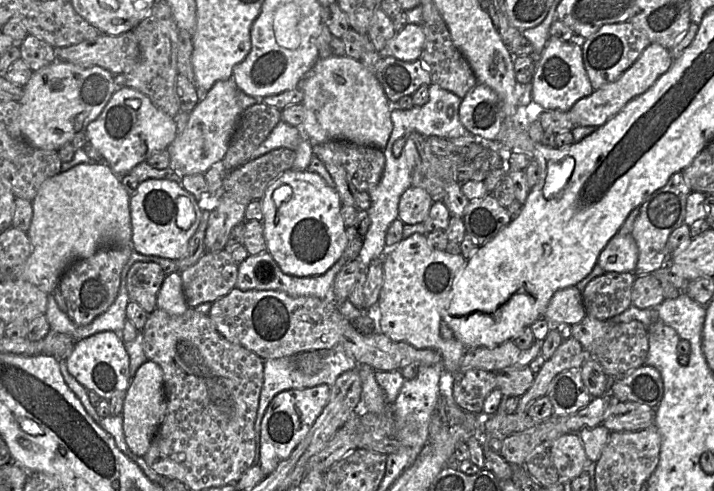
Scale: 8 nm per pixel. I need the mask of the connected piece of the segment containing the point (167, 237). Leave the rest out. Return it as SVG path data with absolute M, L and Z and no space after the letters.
M148 179L139 183L129 202L132 238L131 248L145 256L178 261L187 251L201 221L198 201L180 184L165 179Z

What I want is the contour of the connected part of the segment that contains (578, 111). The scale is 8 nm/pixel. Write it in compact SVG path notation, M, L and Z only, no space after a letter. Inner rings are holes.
M650 43L618 79L578 100L569 110L572 121L578 126L602 126L620 109L645 93L661 75L671 68L673 62L674 59L667 48L657 43Z

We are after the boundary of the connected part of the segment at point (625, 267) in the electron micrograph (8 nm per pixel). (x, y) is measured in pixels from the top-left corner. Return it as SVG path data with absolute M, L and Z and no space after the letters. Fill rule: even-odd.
M617 234L600 252L597 266L605 273L634 273L638 261L638 247L631 234Z

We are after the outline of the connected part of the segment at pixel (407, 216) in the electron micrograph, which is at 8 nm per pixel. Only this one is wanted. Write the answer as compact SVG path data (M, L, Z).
M410 186L400 197L398 219L407 225L423 223L434 203L427 191Z

